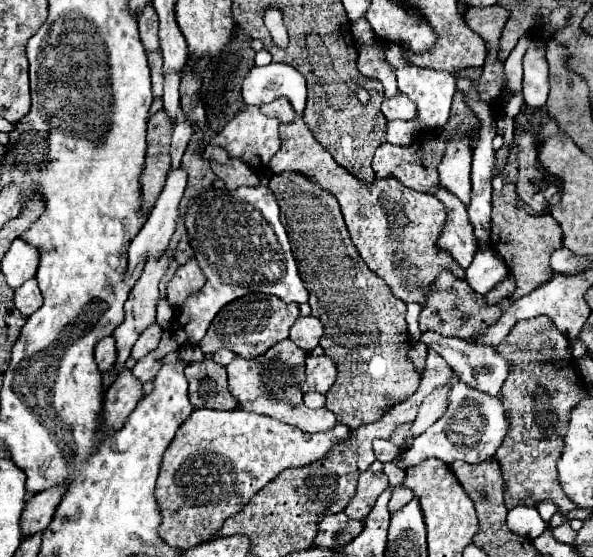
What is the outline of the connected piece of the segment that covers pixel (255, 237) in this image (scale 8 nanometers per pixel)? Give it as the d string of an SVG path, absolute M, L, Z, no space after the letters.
M264 172L258 186L238 188L234 192L212 188L192 202L186 214L186 228L198 266L206 274L206 284L186 300L182 314L176 318L186 320L186 326L176 324L174 328L174 336L180 344L198 344L212 318L226 304L250 292L272 294L286 304L308 302L308 290L300 280L288 234L280 222L278 202L268 188L270 176L270 172Z

